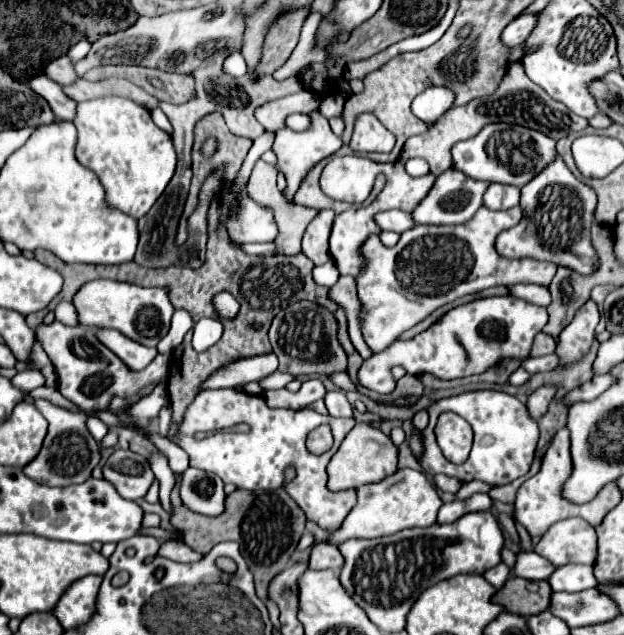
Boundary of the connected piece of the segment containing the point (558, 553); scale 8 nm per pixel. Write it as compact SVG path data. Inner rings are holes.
M569 518L553 524L533 548L553 566L563 564L595 564L597 536L595 528L579 518Z

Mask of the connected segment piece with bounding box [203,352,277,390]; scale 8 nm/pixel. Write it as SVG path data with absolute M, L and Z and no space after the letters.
M259 354L249 358L237 358L215 370L209 378L203 382L203 390L215 390L215 388L233 388L247 382L259 382L261 378L273 374L277 370L277 356L271 354Z

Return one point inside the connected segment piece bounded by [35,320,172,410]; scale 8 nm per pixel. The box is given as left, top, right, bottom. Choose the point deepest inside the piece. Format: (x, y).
(90, 375)

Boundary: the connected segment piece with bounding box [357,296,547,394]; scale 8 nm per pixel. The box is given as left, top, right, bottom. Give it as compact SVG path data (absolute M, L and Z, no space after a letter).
M493 296L473 300L469 304L449 310L439 322L411 340L399 340L391 348L373 354L357 372L361 386L391 394L395 382L391 378L393 366L403 366L409 374L431 372L441 380L481 374L501 358L525 358L531 350L533 338L547 324L547 310L513 296Z

